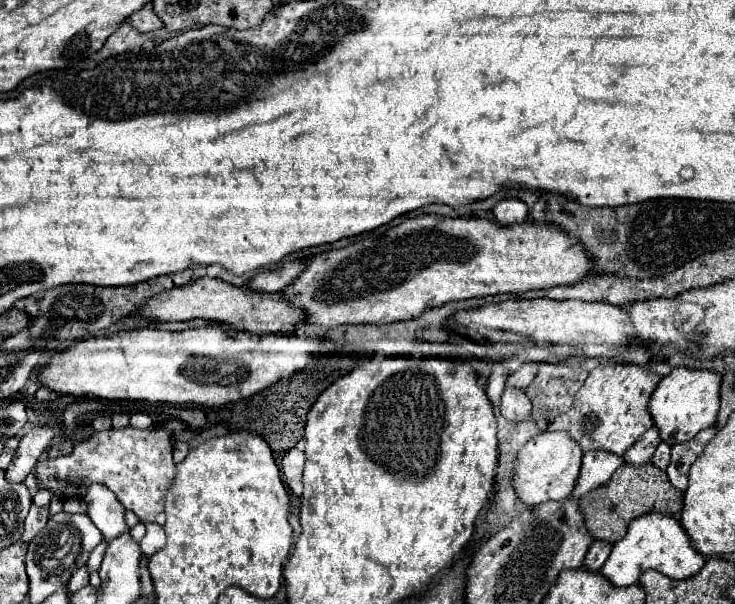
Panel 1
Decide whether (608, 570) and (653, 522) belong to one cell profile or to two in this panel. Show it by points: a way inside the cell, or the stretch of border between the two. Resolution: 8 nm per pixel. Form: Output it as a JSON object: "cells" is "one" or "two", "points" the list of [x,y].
{"cells":"one","points":[[629,544]]}

